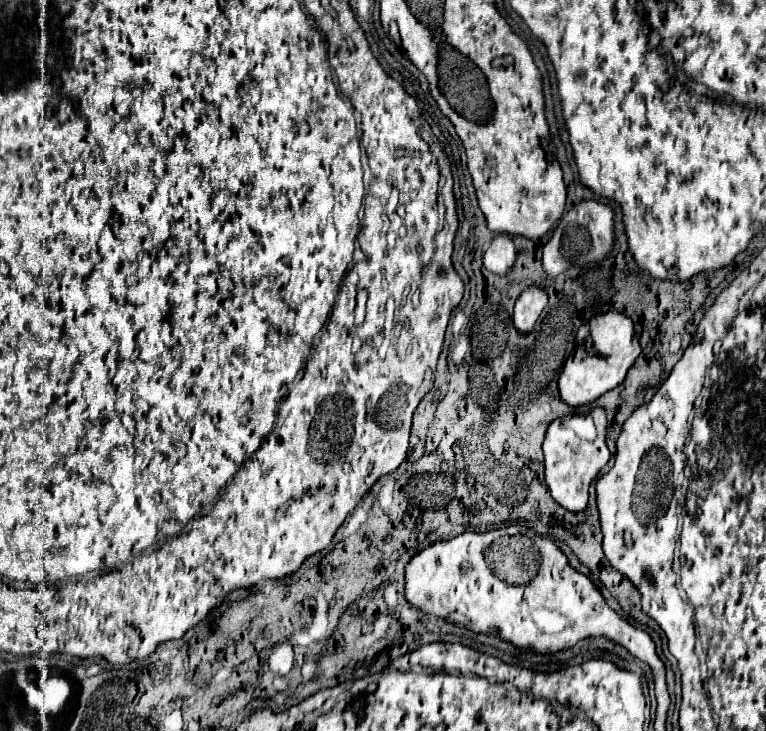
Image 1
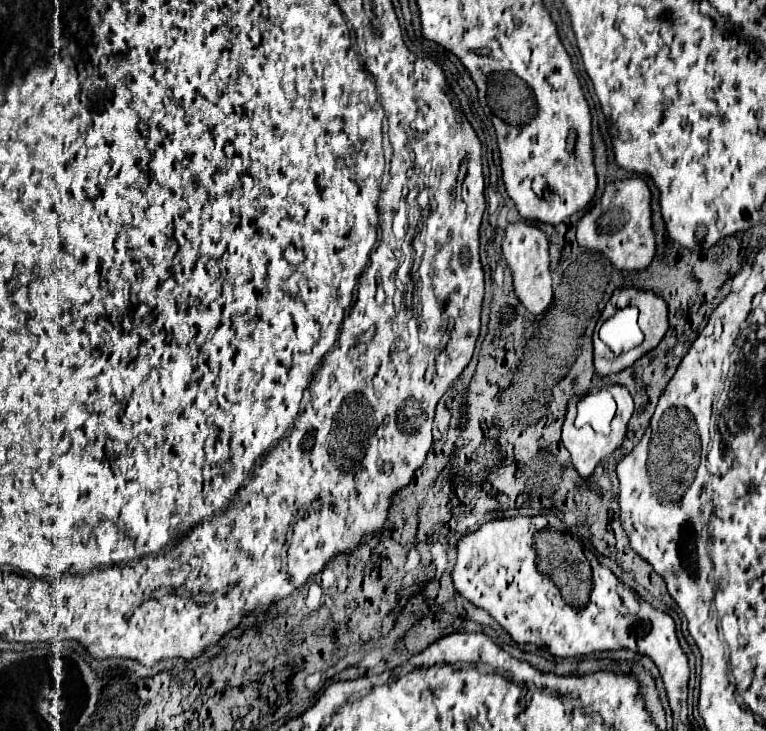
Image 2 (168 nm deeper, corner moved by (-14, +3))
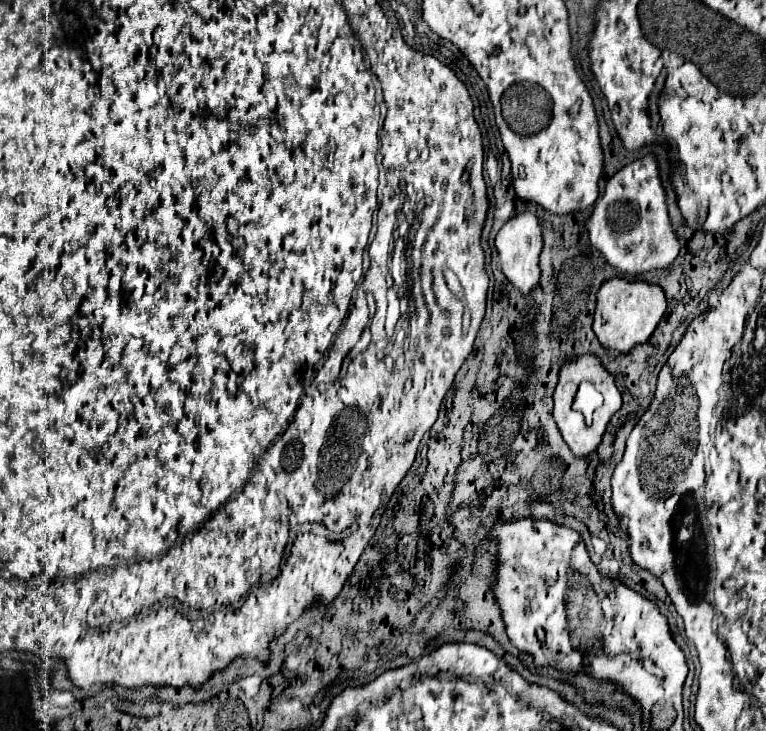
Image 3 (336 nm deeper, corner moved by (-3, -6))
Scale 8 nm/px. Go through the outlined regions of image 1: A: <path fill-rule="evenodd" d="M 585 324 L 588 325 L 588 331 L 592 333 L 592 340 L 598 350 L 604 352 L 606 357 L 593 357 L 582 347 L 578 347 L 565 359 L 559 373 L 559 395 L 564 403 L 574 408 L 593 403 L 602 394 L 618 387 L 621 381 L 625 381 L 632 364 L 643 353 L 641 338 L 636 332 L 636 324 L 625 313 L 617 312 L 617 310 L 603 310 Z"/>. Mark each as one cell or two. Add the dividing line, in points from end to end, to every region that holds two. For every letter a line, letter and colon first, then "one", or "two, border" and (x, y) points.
A: one

